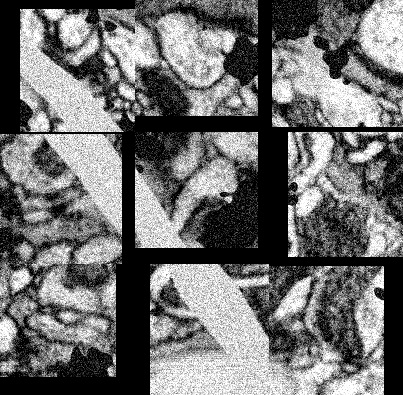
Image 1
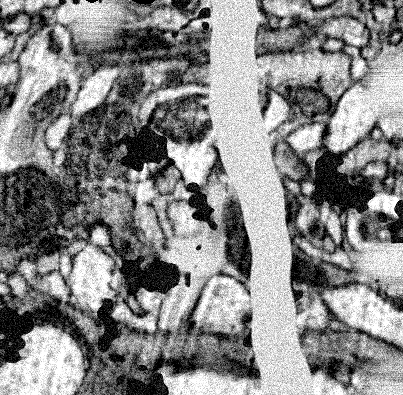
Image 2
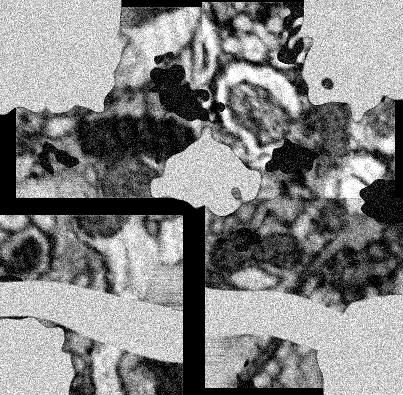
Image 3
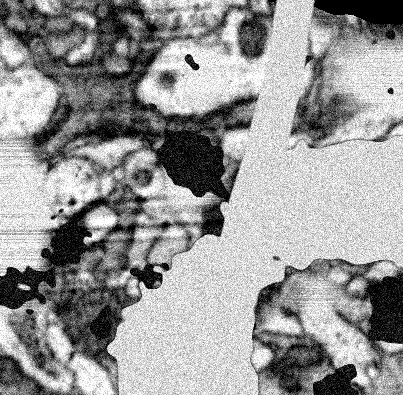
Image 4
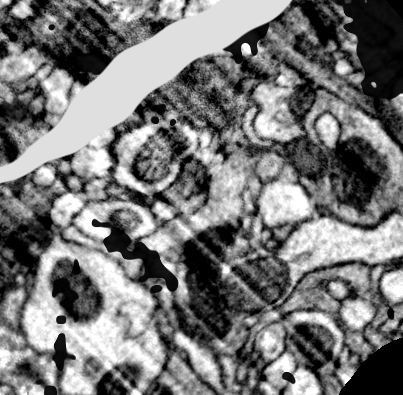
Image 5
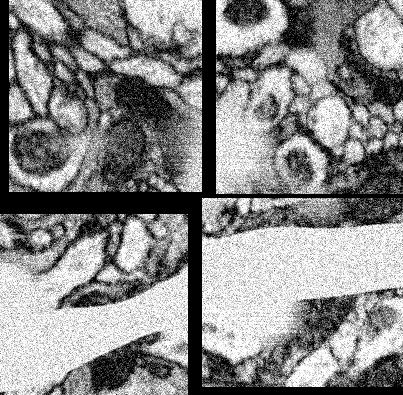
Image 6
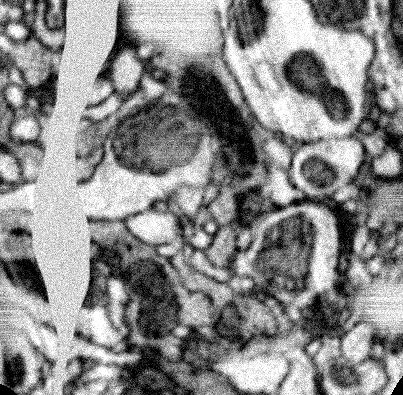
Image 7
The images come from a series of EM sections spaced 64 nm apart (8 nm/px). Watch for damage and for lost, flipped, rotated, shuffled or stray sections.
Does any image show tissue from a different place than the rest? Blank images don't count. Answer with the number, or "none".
none

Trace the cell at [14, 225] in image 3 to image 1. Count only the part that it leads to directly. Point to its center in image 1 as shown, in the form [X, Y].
[73, 31]

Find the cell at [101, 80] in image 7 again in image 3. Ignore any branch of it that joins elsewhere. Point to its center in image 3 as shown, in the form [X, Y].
[28, 256]

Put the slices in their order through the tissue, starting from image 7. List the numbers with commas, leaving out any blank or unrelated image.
7, 3, 5, 6, 4, 2, 1

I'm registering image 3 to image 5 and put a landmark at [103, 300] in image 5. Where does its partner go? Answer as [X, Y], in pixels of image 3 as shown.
[140, 24]

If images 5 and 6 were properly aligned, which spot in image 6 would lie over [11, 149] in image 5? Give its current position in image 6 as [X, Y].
[370, 63]

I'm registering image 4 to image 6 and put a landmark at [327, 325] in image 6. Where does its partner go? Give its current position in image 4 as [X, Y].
[70, 328]

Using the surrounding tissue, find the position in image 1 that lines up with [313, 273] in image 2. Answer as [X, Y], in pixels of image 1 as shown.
[148, 76]

